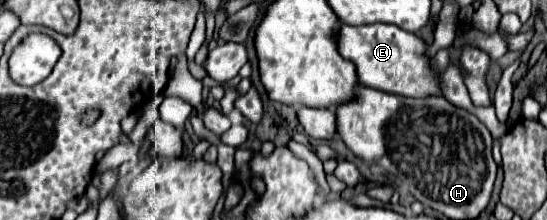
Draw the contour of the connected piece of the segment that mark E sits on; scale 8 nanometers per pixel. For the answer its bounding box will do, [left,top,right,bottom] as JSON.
[337,25,441,97]

